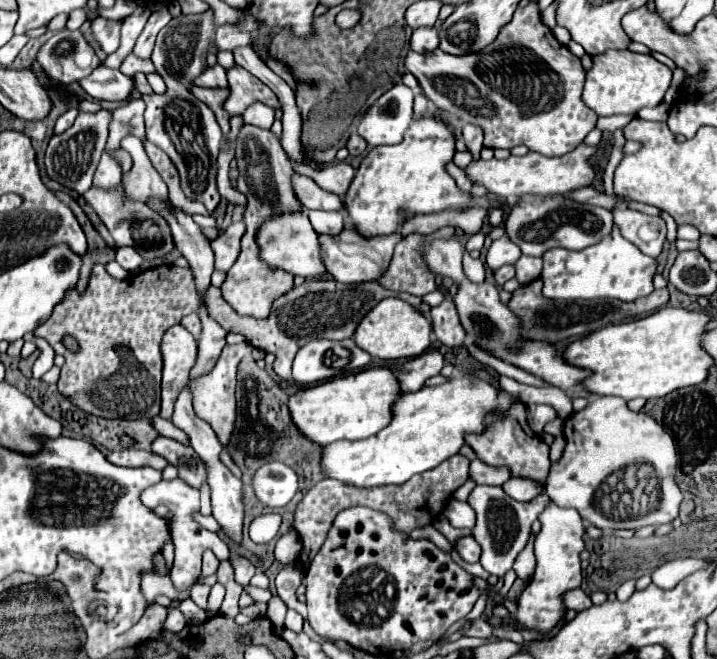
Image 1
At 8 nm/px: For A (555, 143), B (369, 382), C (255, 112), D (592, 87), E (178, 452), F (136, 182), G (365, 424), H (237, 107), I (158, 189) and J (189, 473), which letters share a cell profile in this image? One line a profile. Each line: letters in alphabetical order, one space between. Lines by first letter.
A
B G
C
D
E J
F I
H

